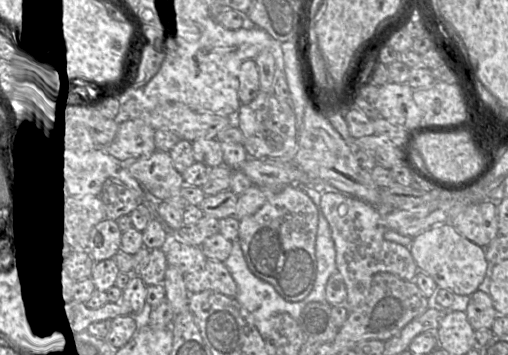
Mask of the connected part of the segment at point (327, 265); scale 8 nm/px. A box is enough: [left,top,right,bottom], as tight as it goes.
[305,213,338,306]

